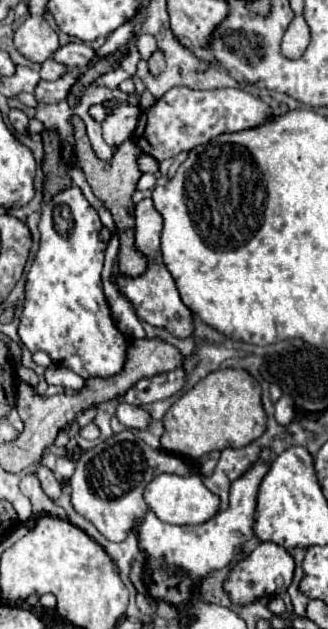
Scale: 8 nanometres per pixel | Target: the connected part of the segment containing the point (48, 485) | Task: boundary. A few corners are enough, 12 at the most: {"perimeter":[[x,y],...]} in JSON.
{"perimeter":[[40,466],[36,476],[46,496],[56,500],[60,482],[48,468]]}

